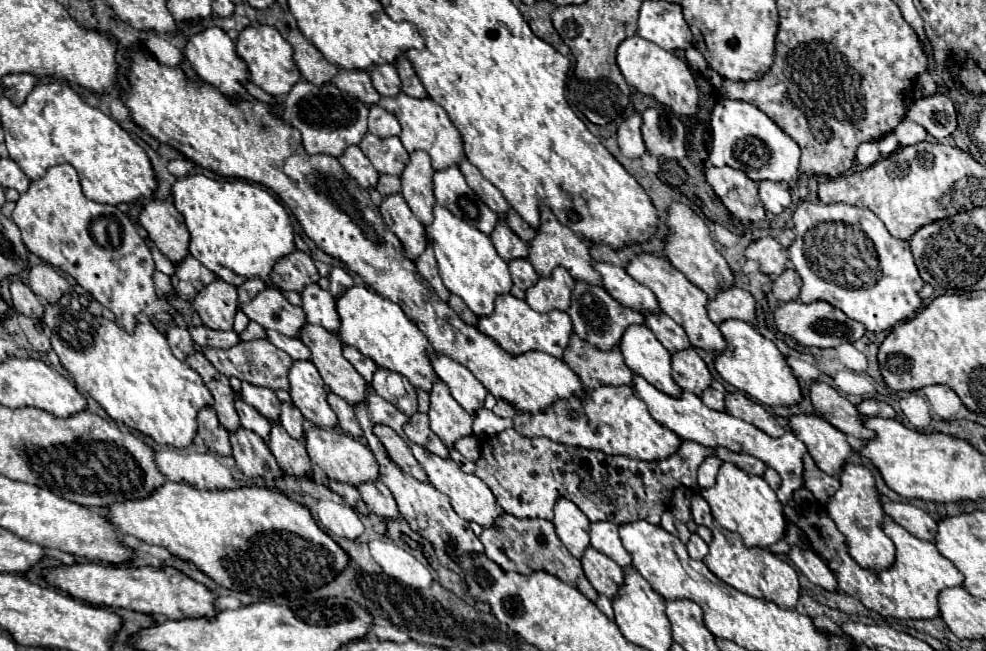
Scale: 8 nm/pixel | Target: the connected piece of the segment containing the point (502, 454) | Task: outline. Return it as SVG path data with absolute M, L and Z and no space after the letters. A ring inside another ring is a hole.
M514 428L496 434L484 444L476 460L476 476L488 484L498 504L516 518L544 518L552 520L552 508L558 498L570 498L590 522L608 520L616 526L646 520L658 524L660 516L672 500L672 492L680 486L694 490L698 466L708 458L718 456L748 474L764 476L766 464L746 454L734 454L726 448L708 448L696 442L682 442L676 454L660 462L640 462L628 456L606 456L598 450L566 446L548 438L526 438ZM668 484L668 502L666 502Z

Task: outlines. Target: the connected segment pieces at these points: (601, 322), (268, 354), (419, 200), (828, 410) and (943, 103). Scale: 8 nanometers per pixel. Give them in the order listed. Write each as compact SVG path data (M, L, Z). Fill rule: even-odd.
M576 282L574 294L572 294L572 306L568 310L572 322L574 322L574 334L586 340L588 344L596 346L598 350L612 350L620 344L622 334L628 326L640 324L644 326L642 314L634 314L634 310L626 310L626 306L618 304L604 288L592 286L588 282Z
M250 340L250 342L240 342L238 346L230 348L230 350L210 350L204 348L204 356L214 364L214 368L218 372L222 372L224 376L236 376L242 382L250 382L254 386L264 386L270 390L290 390L290 382L288 382L288 370L292 368L292 358L278 350L276 346L272 346L268 340Z
M414 152L410 154L410 162L406 166L406 170L402 172L402 196L406 200L406 204L410 206L410 210L414 212L414 216L428 226L434 216L432 216L432 208L436 204L434 198L434 184L432 184L432 164L430 164L430 156L426 152Z
M812 382L810 394L816 412L846 436L854 436L864 442L876 436L870 428L864 426L864 416L858 412L858 408L844 396L840 396L832 386L824 382Z
M934 94L916 100L910 106L906 118L924 126L926 132L936 140L944 140L956 130L956 108L952 100L944 94Z

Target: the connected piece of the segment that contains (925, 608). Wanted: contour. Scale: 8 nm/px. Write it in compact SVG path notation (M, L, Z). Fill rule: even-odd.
M808 508L808 518L802 518L802 520L804 520L806 526L802 522L798 522L798 526L808 536L814 552L820 558L824 558L824 562L838 576L840 590L858 598L866 608L870 608L870 610L874 610L882 616L900 618L900 620L906 620L906 618L936 618L936 616L940 616L938 594L944 588L962 586L962 582L964 582L964 574L948 558L944 558L932 542L926 542L926 540L912 536L910 532L906 532L896 522L884 524L884 532L896 544L896 562L890 570L878 572L878 570L862 570L850 558L842 534L834 526L834 522L830 522L828 514L822 508Z

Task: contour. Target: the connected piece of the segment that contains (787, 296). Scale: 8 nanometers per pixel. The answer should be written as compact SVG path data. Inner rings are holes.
M786 270L782 272L776 280L774 280L774 288L772 288L772 294L780 300L780 302L790 302L790 300L796 300L798 294L800 294L800 276L794 272L794 270Z

